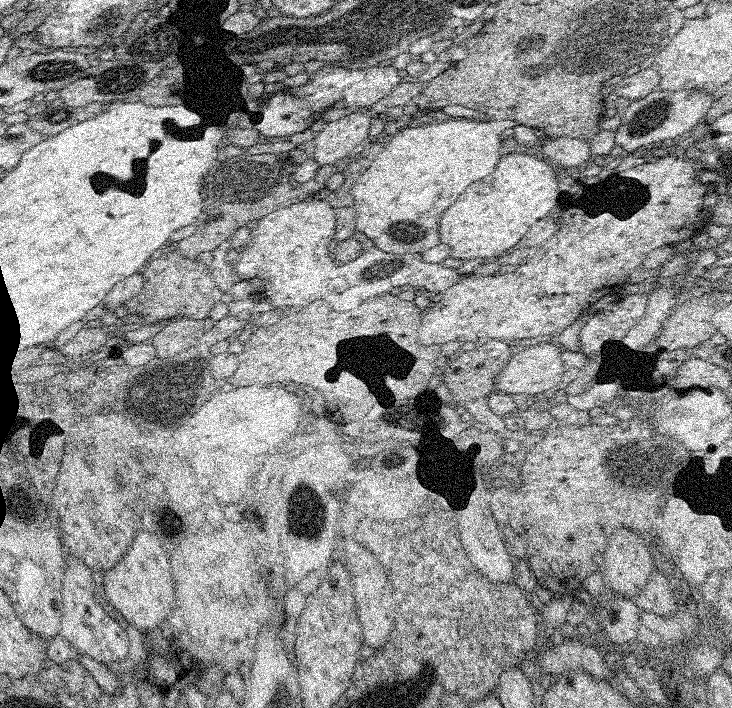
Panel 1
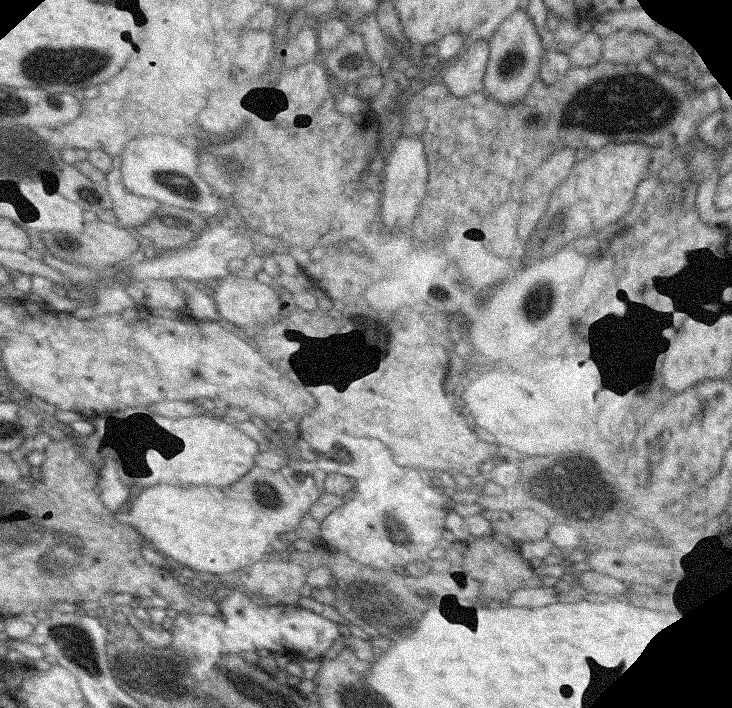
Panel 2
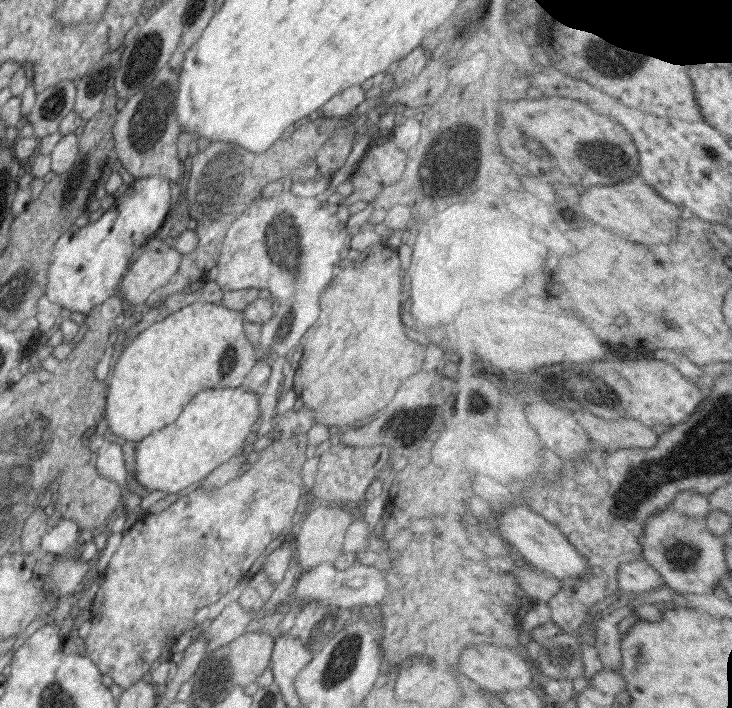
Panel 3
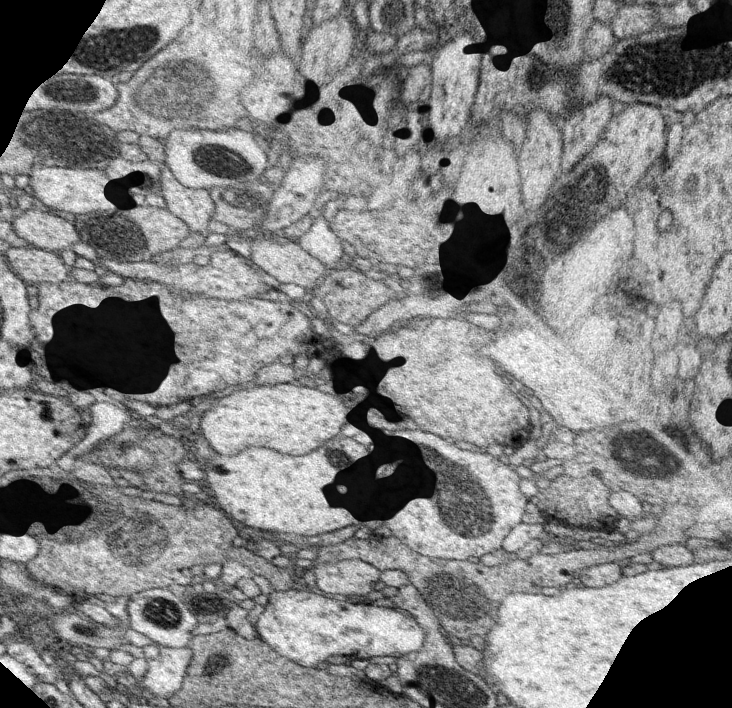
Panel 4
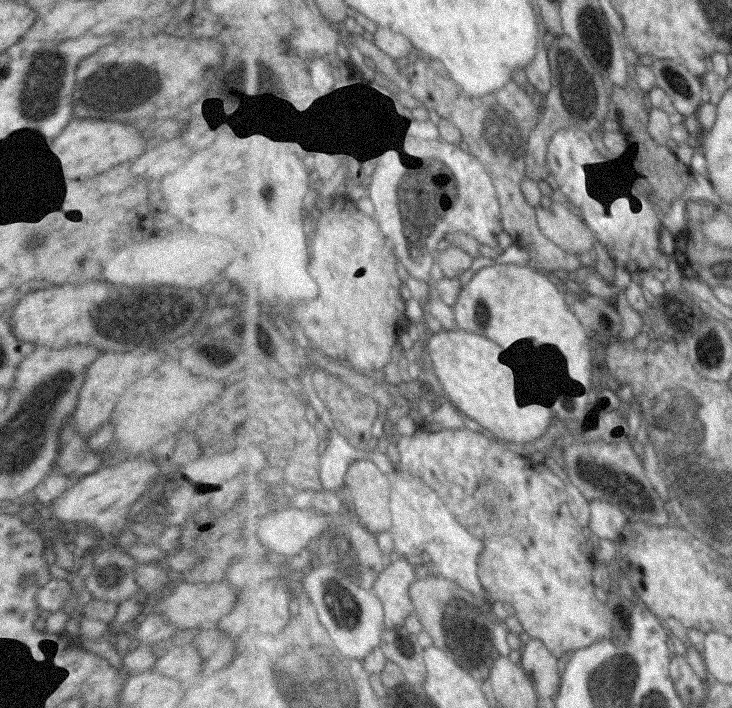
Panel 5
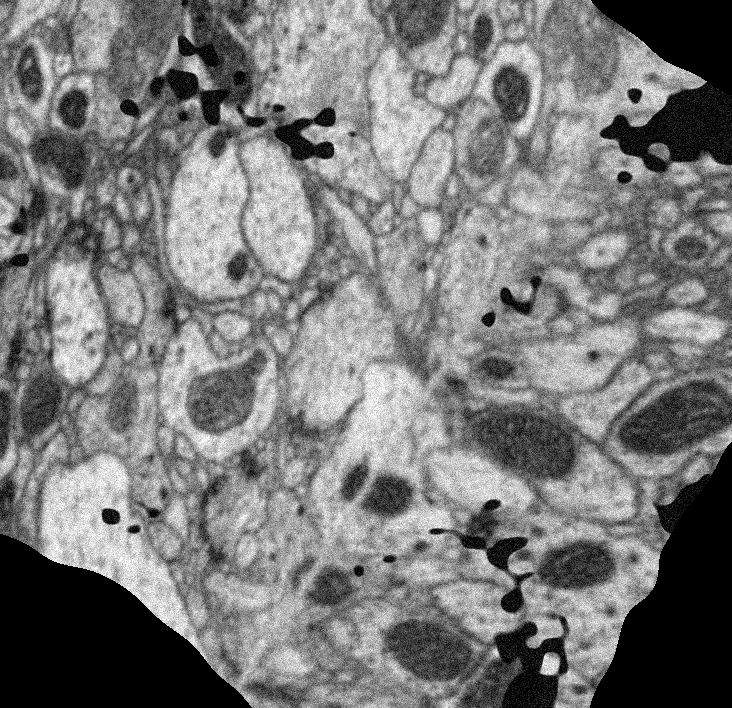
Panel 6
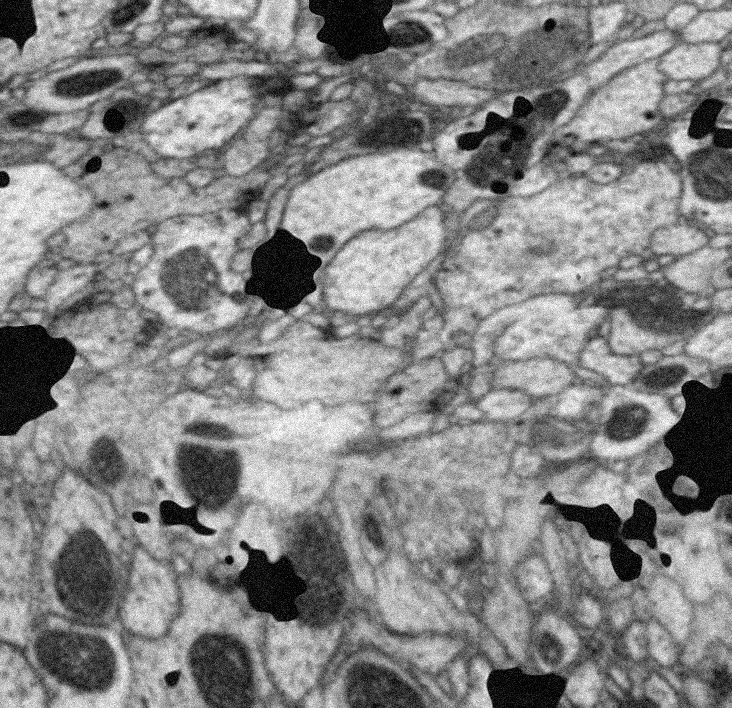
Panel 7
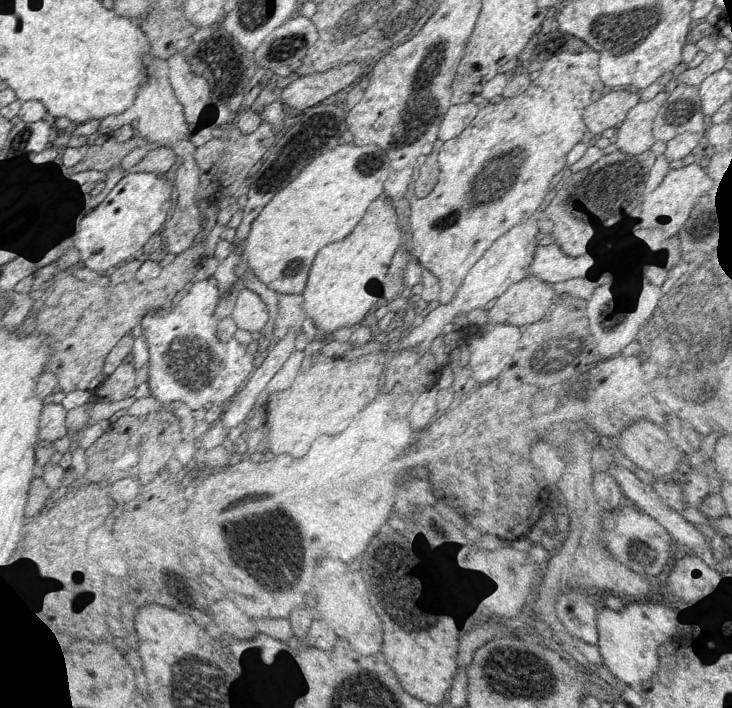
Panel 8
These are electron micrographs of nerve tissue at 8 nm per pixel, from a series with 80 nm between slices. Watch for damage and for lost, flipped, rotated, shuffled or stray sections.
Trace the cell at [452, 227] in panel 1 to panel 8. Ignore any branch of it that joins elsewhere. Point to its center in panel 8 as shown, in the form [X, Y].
[345, 281]

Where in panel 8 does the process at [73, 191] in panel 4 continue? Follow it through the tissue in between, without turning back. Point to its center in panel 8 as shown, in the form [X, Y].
[670, 204]

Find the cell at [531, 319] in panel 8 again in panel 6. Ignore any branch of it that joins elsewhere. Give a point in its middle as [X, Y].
[429, 172]

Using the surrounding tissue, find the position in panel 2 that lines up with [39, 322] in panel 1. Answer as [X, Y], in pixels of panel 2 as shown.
[618, 626]

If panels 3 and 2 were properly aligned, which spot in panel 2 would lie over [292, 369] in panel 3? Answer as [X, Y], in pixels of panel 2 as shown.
[318, 446]

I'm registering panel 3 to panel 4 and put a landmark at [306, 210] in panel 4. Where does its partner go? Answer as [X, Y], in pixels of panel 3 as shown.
[375, 568]

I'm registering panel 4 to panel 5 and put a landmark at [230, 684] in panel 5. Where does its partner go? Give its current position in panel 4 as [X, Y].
[240, 24]

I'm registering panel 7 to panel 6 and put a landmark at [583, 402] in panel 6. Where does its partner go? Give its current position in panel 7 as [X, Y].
[371, 607]

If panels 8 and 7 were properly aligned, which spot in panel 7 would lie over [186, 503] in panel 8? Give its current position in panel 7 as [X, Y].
[157, 408]

